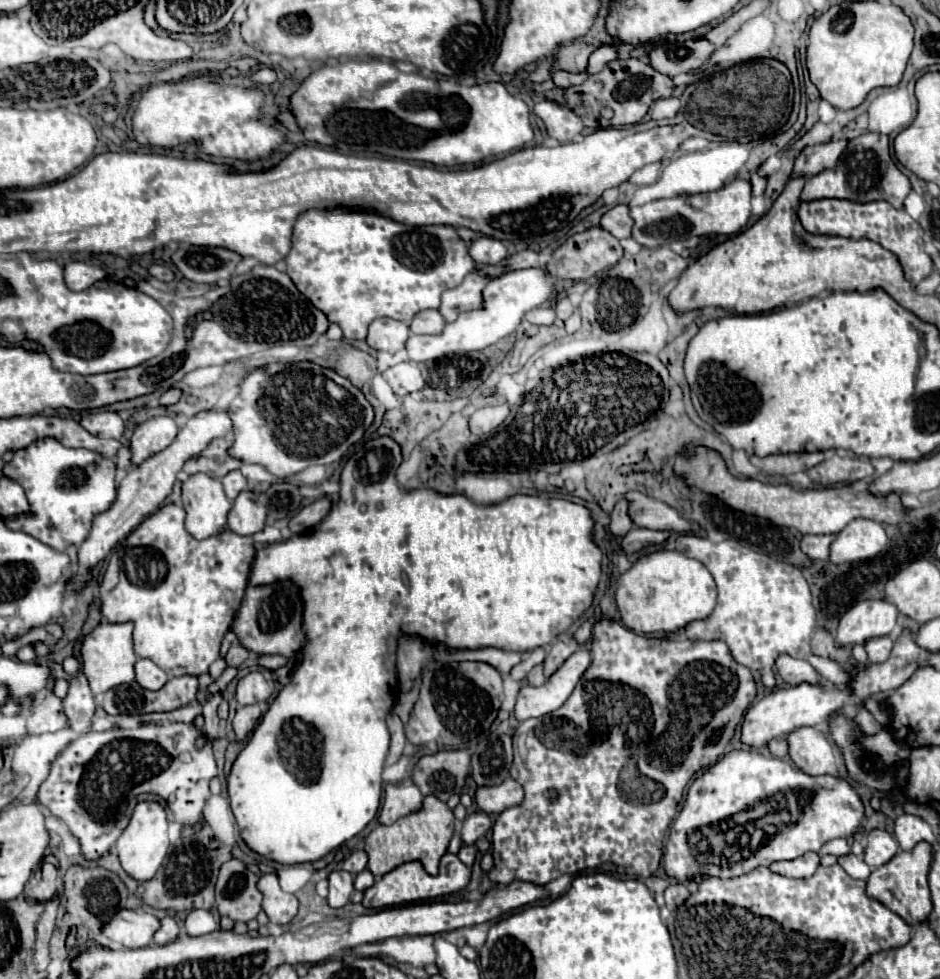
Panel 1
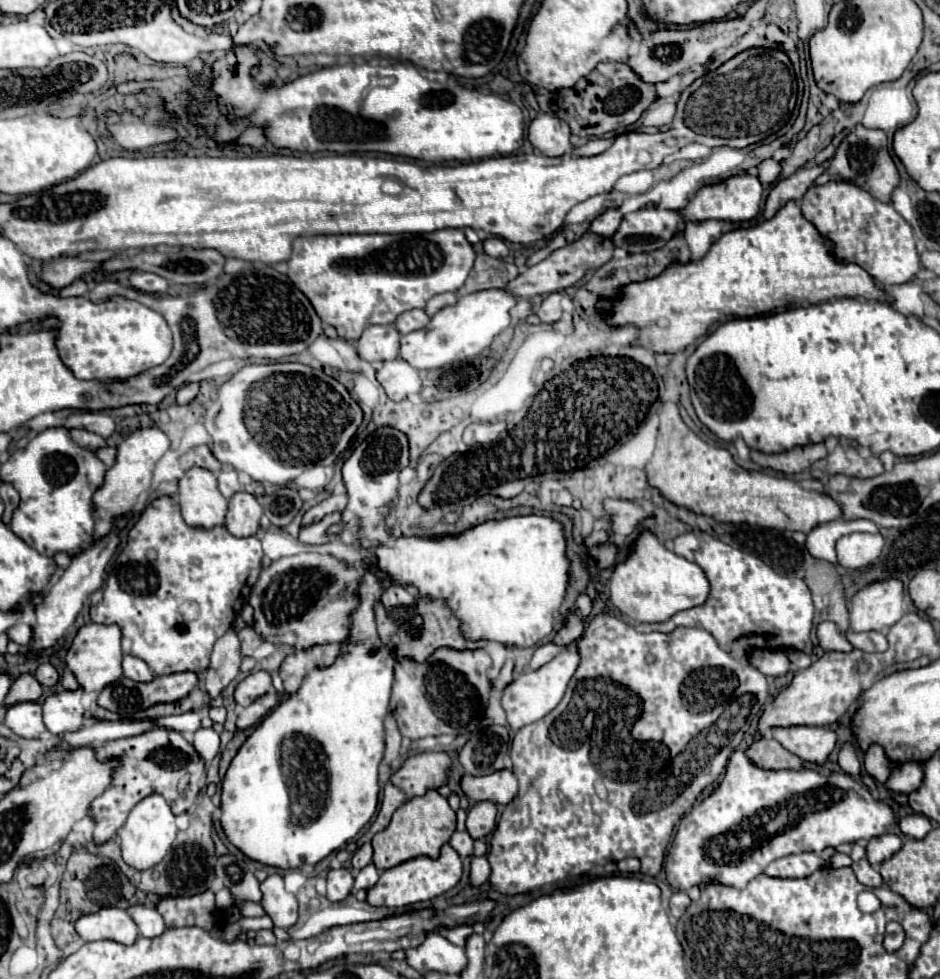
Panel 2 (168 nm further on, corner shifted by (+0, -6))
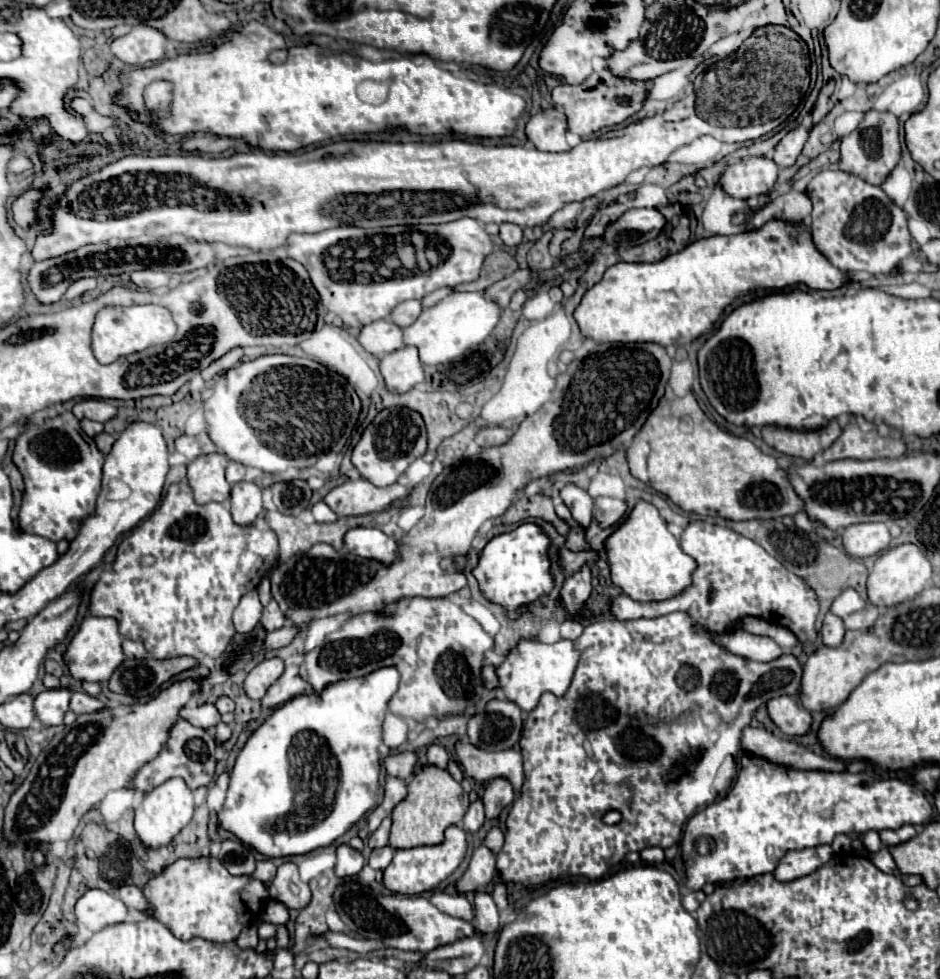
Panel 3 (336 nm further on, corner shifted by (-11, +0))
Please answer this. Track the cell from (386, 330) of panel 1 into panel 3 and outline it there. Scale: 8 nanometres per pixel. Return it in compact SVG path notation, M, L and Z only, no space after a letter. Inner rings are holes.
M376 320L366 324L358 334L358 342L374 356L390 354L404 346L402 328L394 326L390 320Z

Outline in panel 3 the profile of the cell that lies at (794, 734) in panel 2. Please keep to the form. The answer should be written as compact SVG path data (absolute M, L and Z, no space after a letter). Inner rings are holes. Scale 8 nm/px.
M780 696L768 702L772 722L788 736L804 736L812 730L812 714L804 710L796 698Z

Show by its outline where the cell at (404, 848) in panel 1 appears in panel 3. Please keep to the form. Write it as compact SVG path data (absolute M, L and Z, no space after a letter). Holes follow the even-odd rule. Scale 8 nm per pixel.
M424 766L412 778L412 782L408 782L408 798L404 802L400 802L392 812L390 846L394 850L408 850L408 848L416 848L416 846L442 844L444 830L448 826L460 824L468 806L470 806L468 794L448 774L448 770L440 770L436 766Z

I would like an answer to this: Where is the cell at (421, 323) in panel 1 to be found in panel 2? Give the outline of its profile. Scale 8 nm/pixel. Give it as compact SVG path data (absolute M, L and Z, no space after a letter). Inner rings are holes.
M415 308L415 310L403 312L403 314L395 320L395 328L397 328L401 334L407 334L407 332L425 328L425 326L427 326L427 320L429 320L429 316L427 316L423 310L417 310L417 308Z

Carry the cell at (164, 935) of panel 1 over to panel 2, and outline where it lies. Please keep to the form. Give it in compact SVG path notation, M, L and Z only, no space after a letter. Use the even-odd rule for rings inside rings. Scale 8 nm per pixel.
M137 904L137 906L129 906L127 912L133 918L133 922L137 924L139 934L145 936L145 938L161 936L167 930L165 924L163 924L163 918L153 908L147 908L147 906L139 906Z

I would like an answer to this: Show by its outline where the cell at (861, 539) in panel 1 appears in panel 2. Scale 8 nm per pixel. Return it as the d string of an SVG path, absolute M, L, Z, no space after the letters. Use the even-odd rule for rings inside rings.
M853 532L837 540L837 562L843 568L863 568L869 566L873 560L879 558L883 550L883 536L881 534L867 534L867 532Z

